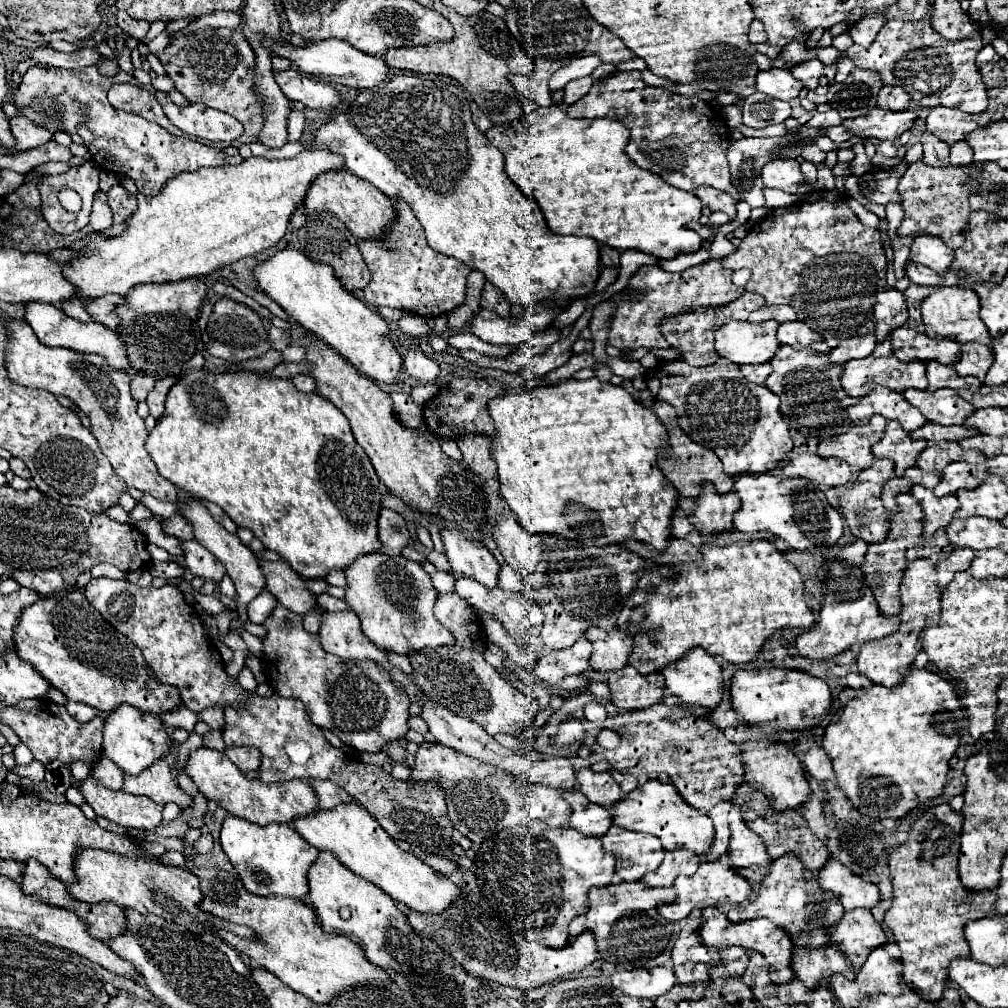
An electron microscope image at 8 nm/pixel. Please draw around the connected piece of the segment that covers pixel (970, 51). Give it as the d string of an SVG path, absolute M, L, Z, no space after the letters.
M931 12L917 22L907 20L889 20L873 40L869 48L861 48L853 44L847 50L847 56L859 68L873 68L881 72L883 84L901 86L915 100L919 108L947 106L959 108L961 112L979 114L987 108L987 90L977 70L975 58L983 48L979 36L969 40L947 40L941 38L931 26Z

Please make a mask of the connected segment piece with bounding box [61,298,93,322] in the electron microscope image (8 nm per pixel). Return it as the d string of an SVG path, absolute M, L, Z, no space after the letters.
M63 300L61 302L61 308L63 308L63 312L67 314L67 316L71 316L71 318L75 318L75 320L79 320L79 322L91 322L93 318L87 314L87 310L85 310L85 306L83 306L83 302L81 300Z

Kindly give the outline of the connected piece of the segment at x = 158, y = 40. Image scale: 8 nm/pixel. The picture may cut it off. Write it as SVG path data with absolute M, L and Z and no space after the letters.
M163 30L159 36L155 36L147 46L149 46L149 52L151 54L159 54L159 52L163 52L167 46L169 46L169 42L171 42L171 36Z

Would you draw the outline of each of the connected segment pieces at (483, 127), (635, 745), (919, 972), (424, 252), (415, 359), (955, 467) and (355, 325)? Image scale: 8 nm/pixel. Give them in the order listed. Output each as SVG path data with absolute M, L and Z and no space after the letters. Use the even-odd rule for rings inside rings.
M471 104L471 114L473 114L473 122L475 122L475 126L477 126L477 130L481 130L481 132L487 132L493 124L489 122L489 118L485 116L485 114L481 114L481 110L475 106L475 104Z
M605 702L605 706L607 706L607 710L609 710L609 718L607 718L607 722L606 718L603 722L601 722L601 724L596 724L585 719L586 722L584 723L584 729L585 729L585 736L587 736L587 740L583 740L583 744L587 744L587 746L589 746L589 748L593 750L593 754L591 754L589 758L579 758L579 756L573 756L573 758L569 758L569 760L571 760L571 764L575 766L575 770L581 770L581 768L589 768L589 766L591 766L591 764L595 764L595 762L607 762L607 764L611 764L611 768L613 768L613 770L619 770L619 772L627 774L627 772L629 772L629 768L631 768L631 766L627 766L627 760L631 760L633 756L635 756L636 758L643 758L643 762L647 764L647 766L645 766L645 770L648 770L648 773L656 772L656 773L667 774L671 780L671 784L673 784L673 786L677 788L677 792L679 792L679 794L683 796L683 800L685 800L687 804L691 804L693 808L701 808L701 810L711 810L711 808L713 808L713 806L715 806L717 802L721 802L721 800L731 800L731 798L733 798L733 794L735 794L735 790L737 790L737 788L741 786L741 782L743 782L743 775L744 775L743 762L742 759L740 758L742 747L739 744L735 744L733 742L728 741L723 731L720 730L718 727L713 726L709 731L704 733L698 740L690 742L690 746L688 746L687 751L687 738L685 738L685 734L681 734L681 724L679 724L679 718L681 718L681 714L689 714L689 712L685 712L683 708L677 708L677 706L671 706L671 708L669 708L669 706L661 706L661 704L657 704L657 706L651 706L651 708L647 708L647 710L637 710L637 712L627 712L627 716L625 716L625 712L621 714L621 712L619 712L619 710L615 708L615 706L611 706L609 702ZM604 728L611 728L611 730L619 732L619 735L621 736L621 744L617 748L613 750L603 750L603 748L595 746L595 742L597 742L597 735Z
M947 802L939 806L931 806L911 826L909 842L897 848L889 858L891 884L895 890L895 898L893 898L893 908L885 916L885 924L893 932L897 946L903 952L903 978L907 986L913 988L923 1000L929 1000L929 1002L939 1002L943 998L943 990L949 980L949 962L953 958L969 958L969 944L965 942L965 934L963 934L965 922L995 914L993 910L997 902L995 892L971 892L971 890L965 890L959 880L957 860L959 860L961 820L963 820L961 814L951 810Z
M395 200L397 220L391 224L391 230L383 240L359 240L361 256L371 272L371 282L363 288L365 298L371 306L389 306L399 308L421 318L449 314L453 308L461 306L465 300L465 280L471 272L469 266L461 264L455 258L437 254L425 240L419 220L413 216L409 206L401 200Z
M407 350L405 354L405 370L411 378L419 382L435 382L439 374L439 364L425 356L421 350Z
M951 462L943 470L943 480L933 490L933 494L941 498L941 496L947 496L947 494L955 494L957 490L973 490L979 484L981 482L971 476L971 464L967 464L967 462Z
M285 248L255 268L257 286L273 298L295 322L325 340L361 374L383 384L399 382L403 360L389 340L387 322L359 298L347 292L327 264L305 258L299 250Z

